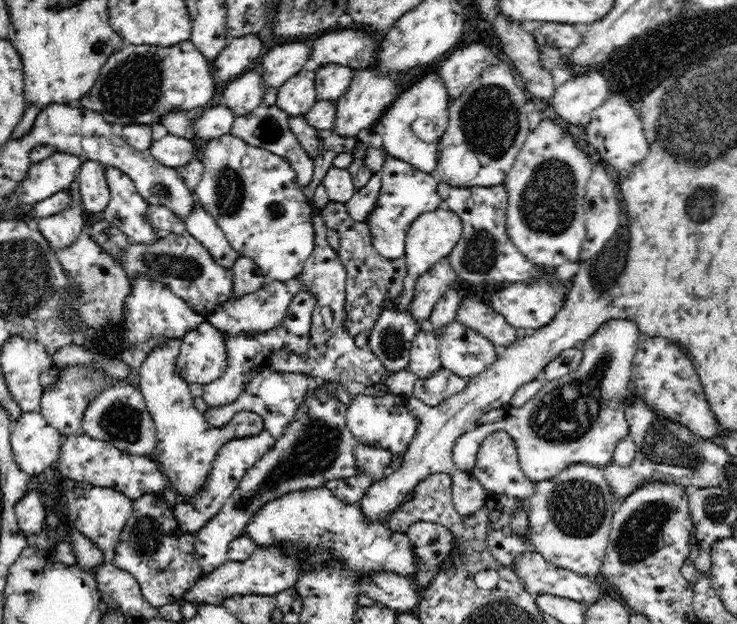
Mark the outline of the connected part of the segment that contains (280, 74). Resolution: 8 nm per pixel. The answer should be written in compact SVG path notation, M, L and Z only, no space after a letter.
M311 41L291 42L273 46L262 58L262 79L266 88L277 89L304 69L308 62Z

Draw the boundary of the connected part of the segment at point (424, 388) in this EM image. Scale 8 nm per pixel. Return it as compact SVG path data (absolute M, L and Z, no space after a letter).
M443 367L430 377L420 377L413 386L413 396L428 406L438 406L449 396L465 389L467 380Z

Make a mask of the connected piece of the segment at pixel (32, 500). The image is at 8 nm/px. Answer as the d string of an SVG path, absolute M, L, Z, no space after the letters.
M29 490L15 506L20 530L28 537L38 536L46 528L46 508L36 491Z

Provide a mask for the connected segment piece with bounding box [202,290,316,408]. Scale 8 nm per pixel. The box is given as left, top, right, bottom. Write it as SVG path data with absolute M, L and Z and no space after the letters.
M300 290L300 292L292 297L292 301L288 306L288 311L285 317L282 318L282 322L274 327L273 330L257 332L254 335L248 335L248 332L241 332L238 335L224 333L227 368L218 380L214 380L203 386L204 392L202 397L208 407L222 406L236 399L241 392L241 388L254 375L268 368L274 352L278 352L278 350L282 351L286 359L292 356L304 356L310 344L312 317L316 308L316 294L311 290L306 290L305 292Z

